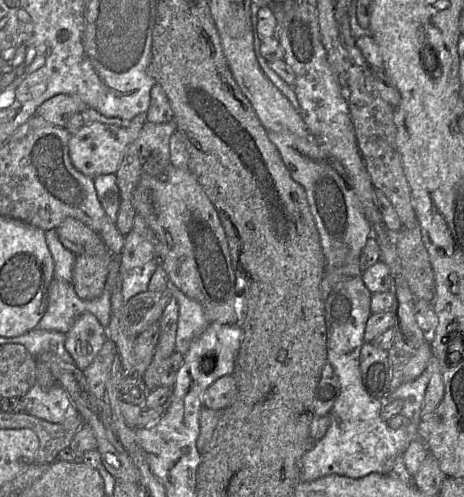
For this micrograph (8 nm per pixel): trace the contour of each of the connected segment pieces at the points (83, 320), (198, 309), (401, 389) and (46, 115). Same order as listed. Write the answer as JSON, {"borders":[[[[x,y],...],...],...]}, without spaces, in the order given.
{"borders":[[[[90,312],[78,316],[65,335],[65,348],[81,370],[94,361],[108,340],[107,328]]],[[[170,280],[168,289],[179,305],[176,350],[185,355],[192,342],[203,333],[210,323],[204,315],[202,306],[174,286]]],[[[359,261],[329,268],[325,277],[330,292],[325,302],[327,328],[327,360],[338,376],[341,392],[330,413],[330,425],[326,434],[307,451],[301,459],[301,480],[313,481],[321,477],[337,474],[350,478],[362,478],[371,473],[389,474],[398,457],[403,457],[409,444],[418,438],[421,410],[427,385],[431,376],[440,371],[439,361],[432,356],[431,365],[415,380],[403,382],[390,391],[385,399],[402,401],[400,414],[408,424],[393,430],[385,422],[380,412],[382,401],[366,391],[360,374],[360,352],[364,341],[366,323],[371,315],[372,293],[362,280]]],[[[58,94],[45,101],[35,114],[55,126],[66,128],[67,121],[72,115],[84,112],[87,108],[76,95]]]]}

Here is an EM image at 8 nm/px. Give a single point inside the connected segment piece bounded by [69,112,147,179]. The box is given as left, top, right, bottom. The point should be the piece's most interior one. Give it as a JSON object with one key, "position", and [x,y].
{"position":[97,148]}

